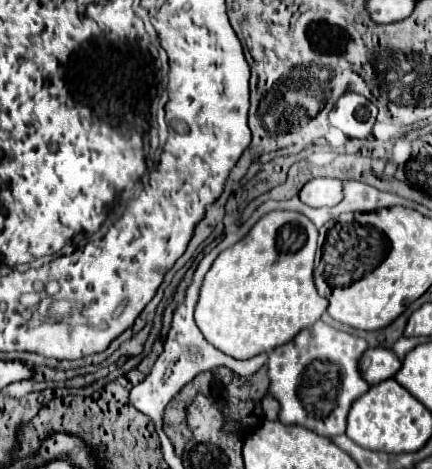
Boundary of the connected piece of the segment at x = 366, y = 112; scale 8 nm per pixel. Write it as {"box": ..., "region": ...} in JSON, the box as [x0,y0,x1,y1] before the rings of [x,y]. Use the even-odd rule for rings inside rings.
{"box":[329,94,377,138],"region":[[[343,94],[329,112],[329,124],[349,138],[367,138],[377,118],[377,106],[359,94]]]}

